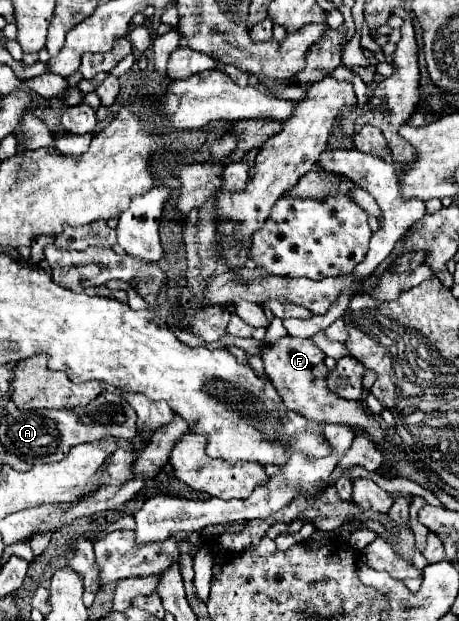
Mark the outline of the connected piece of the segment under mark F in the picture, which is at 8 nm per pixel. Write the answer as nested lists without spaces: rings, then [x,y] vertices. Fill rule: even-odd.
[[[283,337],[273,345],[267,345],[261,355],[265,363],[265,373],[269,375],[271,383],[279,391],[285,407],[289,411],[295,411],[307,419],[319,421],[319,423],[339,423],[339,425],[355,425],[363,427],[377,443],[385,439],[383,429],[379,423],[367,415],[365,407],[359,401],[347,401],[341,397],[335,397],[335,393],[329,393],[325,385],[327,367],[323,363],[325,353],[311,341],[311,339],[299,339],[299,337]]]

